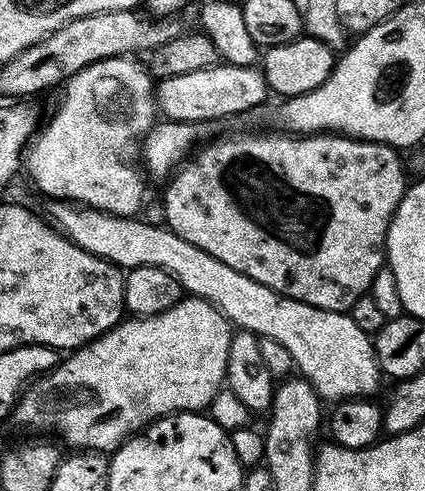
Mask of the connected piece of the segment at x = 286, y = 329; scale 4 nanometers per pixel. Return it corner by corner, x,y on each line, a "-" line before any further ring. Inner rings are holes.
48,201
47,210
45,210
46,217
57,231
63,233
69,240
75,242
81,249
87,250
89,253
93,253
96,256
103,257
105,260
109,260
113,264
117,265
122,270
128,270
131,268
138,268
139,266
155,266
156,268
162,268
167,270
173,277
175,277
180,283
182,289
188,295
198,296
204,300
209,300
215,307
219,309
222,314
229,319
229,323
236,326
238,329
246,332
253,332
259,338
267,340
278,340
283,342
283,346
287,346
287,350
291,350
291,358
293,359
296,371
300,373
304,379
308,380
316,392
329,402
340,402
342,400
352,400
354,398
369,398
374,394
373,391
380,386
381,380
383,381
383,373
381,368
377,365
377,355
373,353
373,341
370,333
359,330
359,326
355,326
352,315
343,312
328,312
322,308
316,308
310,304
304,304
298,300
292,300
290,296
284,296
279,294
275,290
271,290
267,286
263,286
263,282
255,282
255,278
247,278
247,274
239,274
239,270
231,270
231,266
226,266
225,263
219,262
219,258
211,258
211,254
207,254
207,250
199,250
199,246
191,246
191,242
187,242
183,238
179,238
179,234
175,234
167,226
161,224
150,224
148,219
134,218
132,216
112,216
109,212
95,211
93,208
86,208
84,206
75,205
68,201

